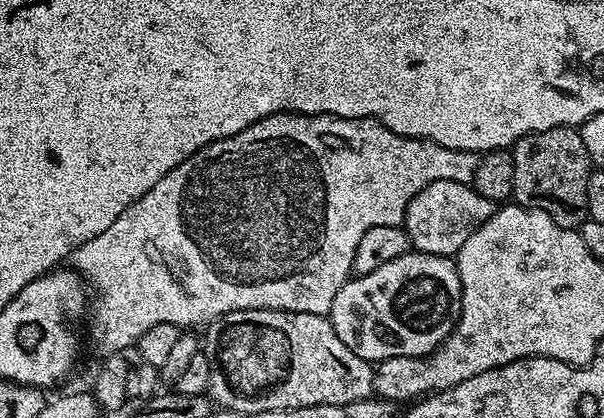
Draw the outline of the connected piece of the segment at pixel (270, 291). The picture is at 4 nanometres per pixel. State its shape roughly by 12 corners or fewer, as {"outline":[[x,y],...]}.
{"outline":[[277,112],[72,253],[107,353],[329,317],[360,238],[480,156]]}

